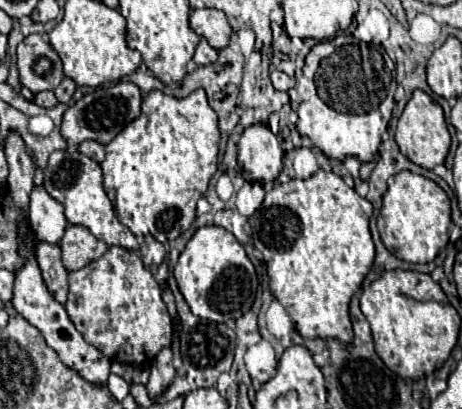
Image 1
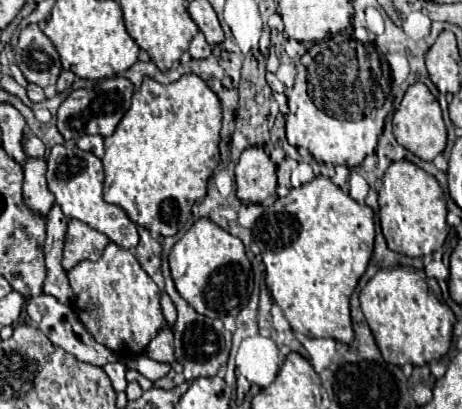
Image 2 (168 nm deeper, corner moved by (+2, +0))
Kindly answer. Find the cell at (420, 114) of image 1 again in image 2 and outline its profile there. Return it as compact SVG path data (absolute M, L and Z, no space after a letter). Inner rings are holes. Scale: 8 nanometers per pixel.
M416 82L406 90L406 94L400 102L400 108L394 112L392 126L394 126L396 142L422 160L434 160L446 148L446 126L442 120L440 104L432 96L428 86L422 82Z

